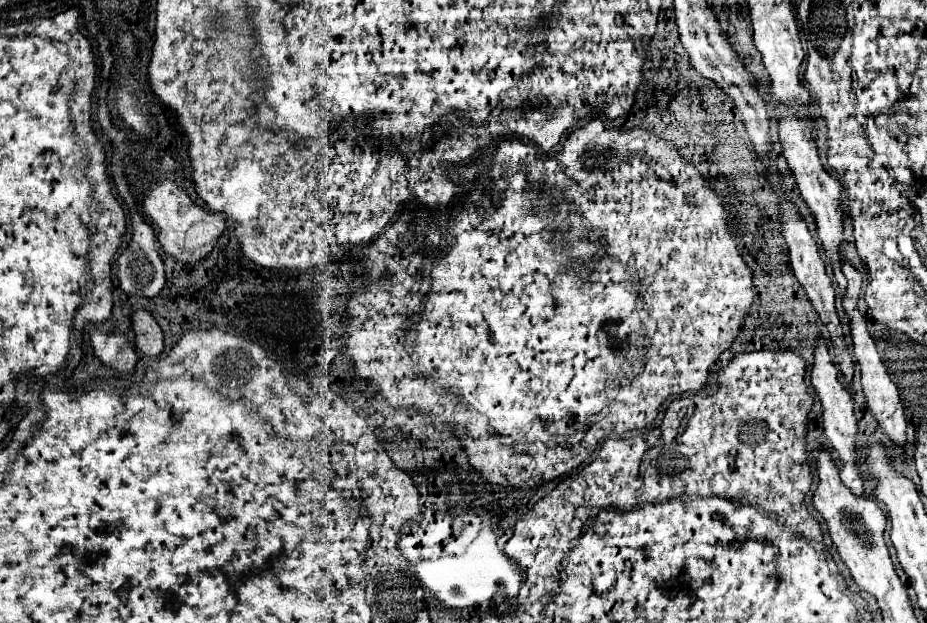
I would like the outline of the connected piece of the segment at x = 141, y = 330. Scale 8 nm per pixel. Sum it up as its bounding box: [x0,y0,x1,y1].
[132,309,164,357]

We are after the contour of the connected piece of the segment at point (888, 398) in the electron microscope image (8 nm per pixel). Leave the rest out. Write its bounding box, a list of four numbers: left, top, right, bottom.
[842,261,906,445]

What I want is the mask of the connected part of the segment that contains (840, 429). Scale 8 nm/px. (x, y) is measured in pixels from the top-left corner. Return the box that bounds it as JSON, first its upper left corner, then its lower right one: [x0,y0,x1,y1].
[812,337,868,497]

